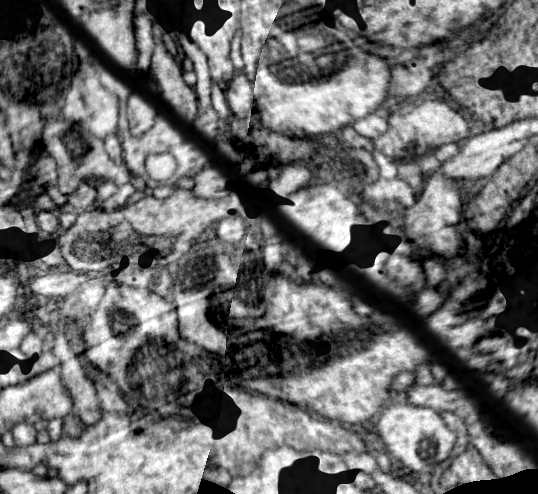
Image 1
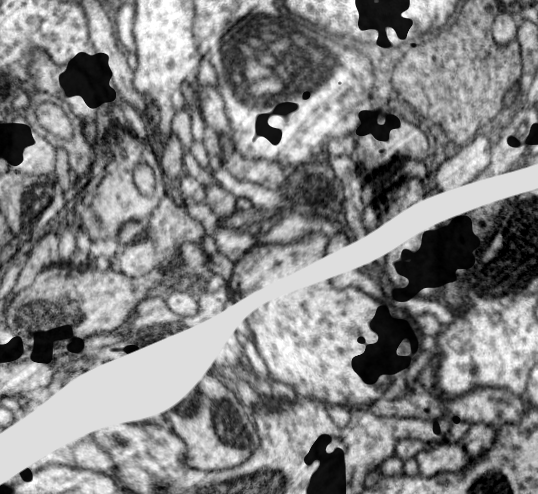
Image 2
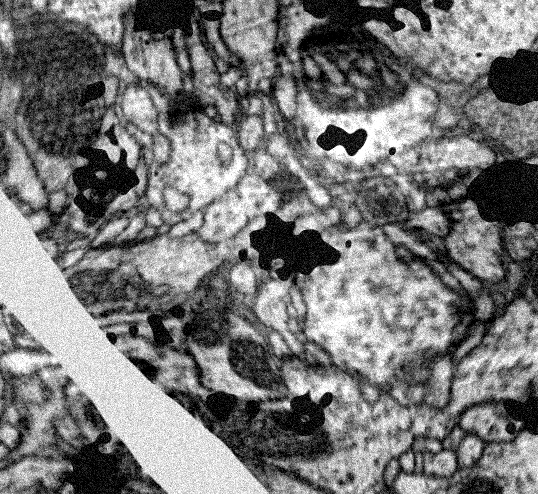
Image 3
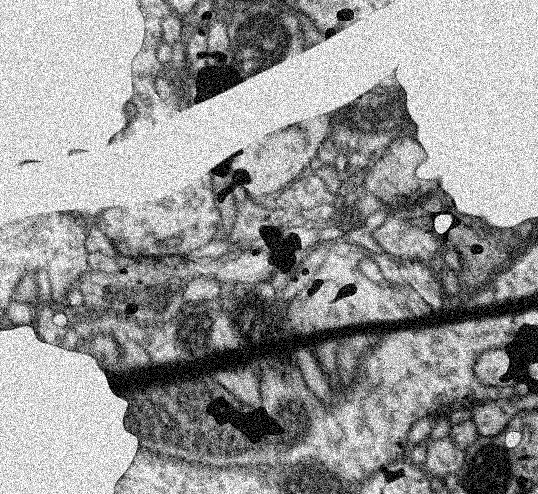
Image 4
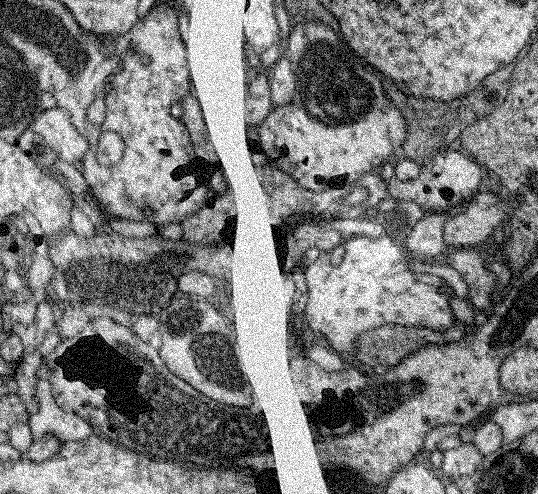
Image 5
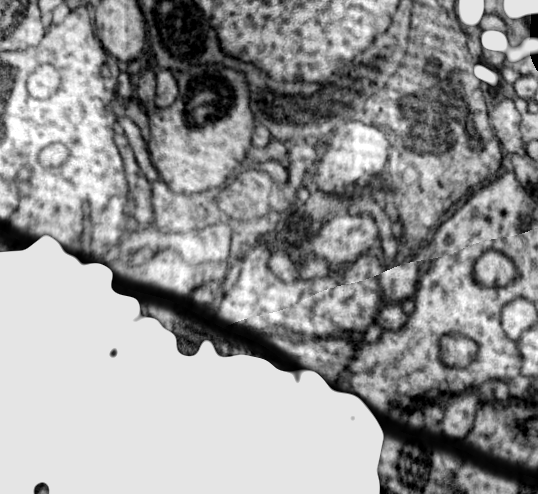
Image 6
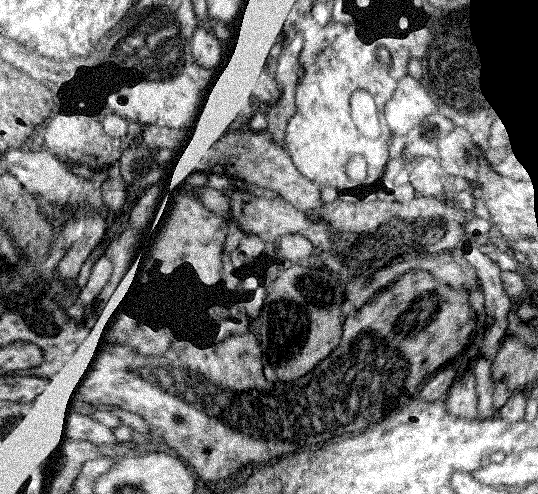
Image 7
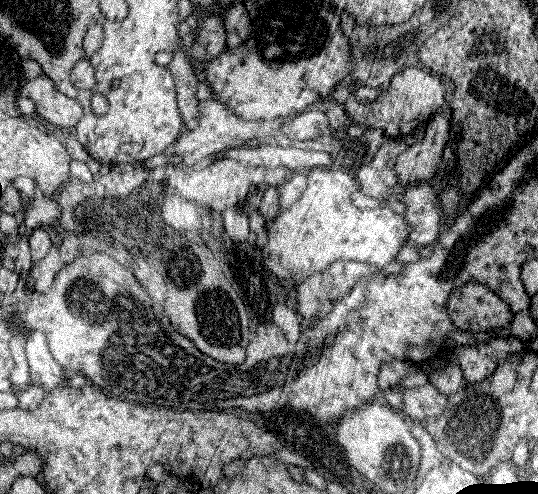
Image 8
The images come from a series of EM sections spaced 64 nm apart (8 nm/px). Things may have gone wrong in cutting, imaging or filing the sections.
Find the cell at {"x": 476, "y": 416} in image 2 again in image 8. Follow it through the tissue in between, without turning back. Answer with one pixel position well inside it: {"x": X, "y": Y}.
{"x": 478, "y": 362}

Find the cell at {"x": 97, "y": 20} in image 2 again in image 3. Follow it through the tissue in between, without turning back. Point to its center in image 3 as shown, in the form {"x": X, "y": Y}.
{"x": 208, "y": 88}

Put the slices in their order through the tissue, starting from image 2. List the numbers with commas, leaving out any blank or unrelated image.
2, 3, 1, 7, 5, 8, 4, 6

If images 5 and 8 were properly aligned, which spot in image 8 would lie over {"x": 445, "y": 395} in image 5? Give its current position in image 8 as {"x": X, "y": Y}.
{"x": 391, "y": 331}

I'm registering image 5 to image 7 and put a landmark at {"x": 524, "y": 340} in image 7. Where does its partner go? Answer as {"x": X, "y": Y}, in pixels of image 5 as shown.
{"x": 6, "y": 405}

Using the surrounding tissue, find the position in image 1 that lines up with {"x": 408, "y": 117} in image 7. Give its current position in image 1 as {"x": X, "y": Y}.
{"x": 93, "y": 119}

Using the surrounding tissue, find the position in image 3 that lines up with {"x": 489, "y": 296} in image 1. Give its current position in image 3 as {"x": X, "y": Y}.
{"x": 521, "y": 323}

